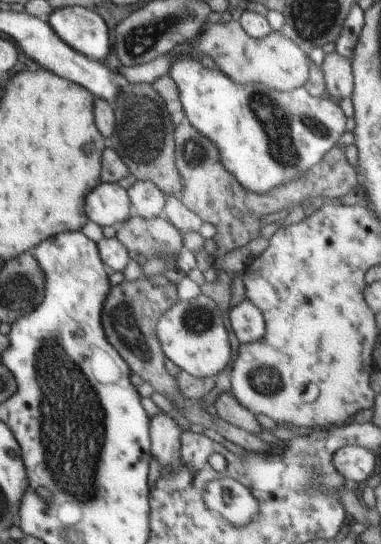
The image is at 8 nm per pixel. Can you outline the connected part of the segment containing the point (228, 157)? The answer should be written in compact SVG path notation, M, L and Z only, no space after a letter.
M183 57L177 61L168 74L177 85L179 100L184 115L190 125L216 146L219 160L236 181L248 192L257 195L268 195L277 186L284 187L300 179L308 170L318 165L325 155L339 142L346 133L347 117L343 114L339 102L327 95L311 96L304 87L282 93L259 83L240 85L232 83L217 67L204 68L200 58Z

